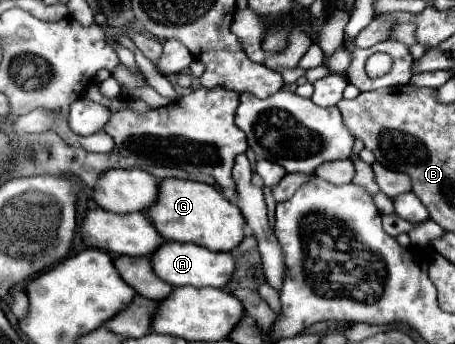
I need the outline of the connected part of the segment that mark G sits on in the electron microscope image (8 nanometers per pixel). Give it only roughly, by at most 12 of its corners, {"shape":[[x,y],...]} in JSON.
{"shape":[[165,179],[147,217],[167,241],[233,251],[245,217],[213,185]]}

